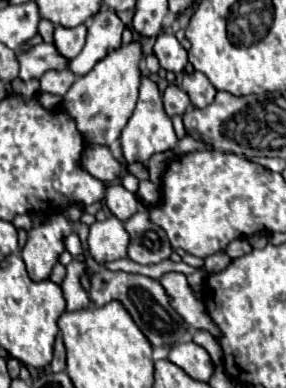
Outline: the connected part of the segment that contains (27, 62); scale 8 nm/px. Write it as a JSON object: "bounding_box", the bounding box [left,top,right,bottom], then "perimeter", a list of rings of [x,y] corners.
{"bounding_box":[16,44,68,82],"perimeter":[[[38,44],[38,46],[30,46],[28,50],[18,50],[16,52],[16,60],[20,66],[18,78],[28,82],[28,80],[38,80],[42,78],[44,72],[48,70],[66,70],[68,62],[62,60],[62,56],[58,56],[58,50],[54,48],[54,44]]]}

